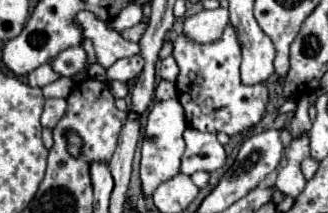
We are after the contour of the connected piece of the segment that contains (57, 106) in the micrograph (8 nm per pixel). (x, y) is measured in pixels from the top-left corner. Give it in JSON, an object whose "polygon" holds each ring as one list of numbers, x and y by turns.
{"polygon":[[47,99,41,115,41,125,47,129,53,129,59,123,59,119,65,115,65,107,67,107,65,99]]}

